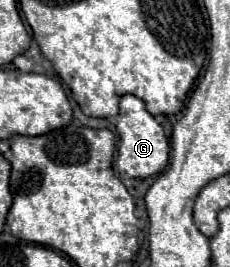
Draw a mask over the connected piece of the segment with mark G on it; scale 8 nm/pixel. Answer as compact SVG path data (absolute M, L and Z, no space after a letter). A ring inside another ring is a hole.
M125 94L119 102L119 150L115 170L119 178L149 178L161 174L169 164L169 140L163 132L163 126L147 112L145 102L133 94Z

